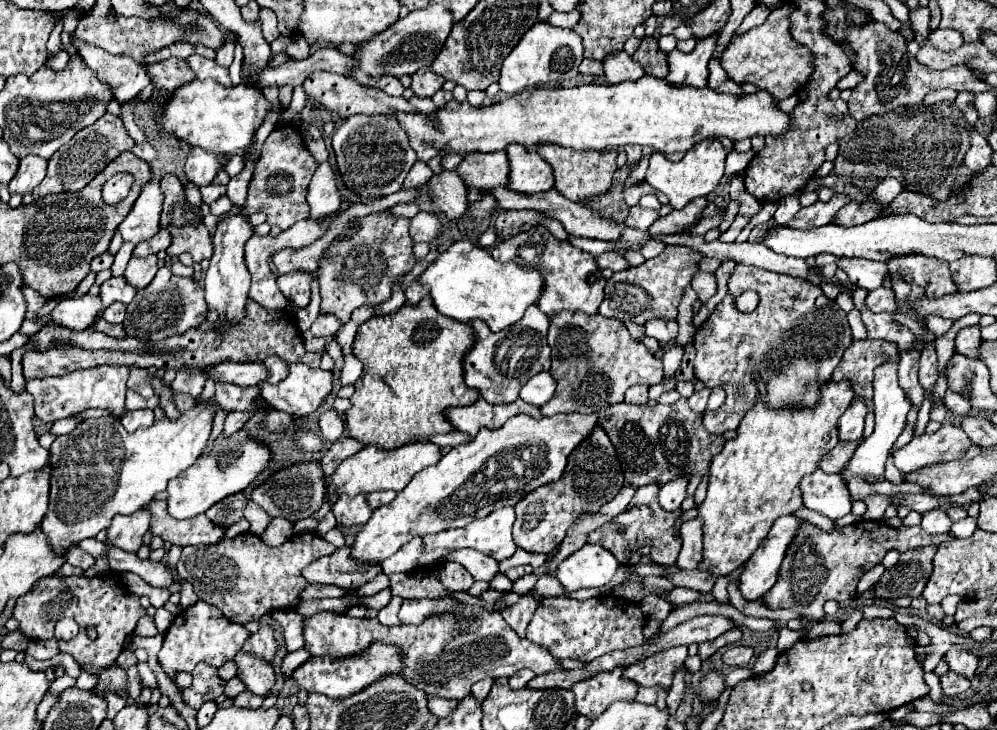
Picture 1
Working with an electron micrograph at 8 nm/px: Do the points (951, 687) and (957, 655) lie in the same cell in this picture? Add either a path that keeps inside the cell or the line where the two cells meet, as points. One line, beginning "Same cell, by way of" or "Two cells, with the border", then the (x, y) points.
Two cells, with the border (950, 670), (952, 670), (952, 672), (956, 672), (956, 674), (960, 674), (960, 676), (965, 676), (966, 678), (971, 679)

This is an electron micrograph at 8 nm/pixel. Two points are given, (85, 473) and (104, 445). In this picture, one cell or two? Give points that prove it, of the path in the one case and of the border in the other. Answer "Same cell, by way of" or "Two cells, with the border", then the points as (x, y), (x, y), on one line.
Same cell, by way of (101, 465)

